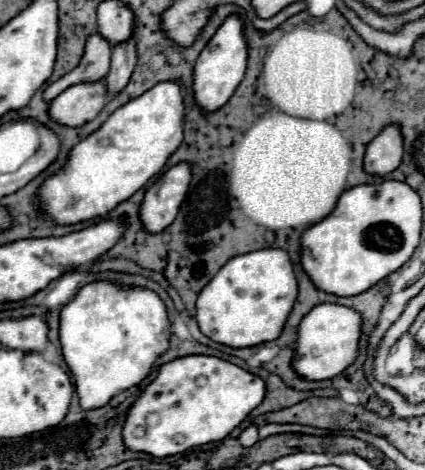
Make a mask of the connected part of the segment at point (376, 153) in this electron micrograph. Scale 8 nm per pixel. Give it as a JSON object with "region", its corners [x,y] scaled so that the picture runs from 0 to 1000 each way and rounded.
{"region":[[[908,268],[861,315],[856,362],[880,374],[908,374],[941,353],[946,289],[936,268]]]}

